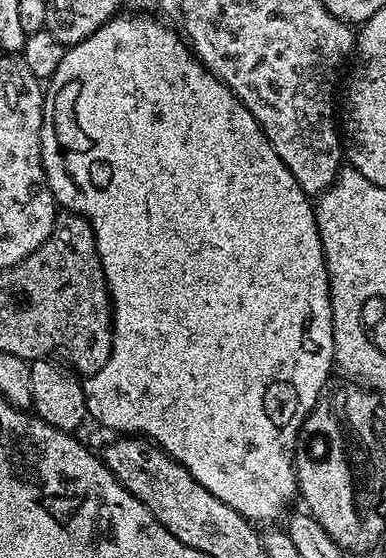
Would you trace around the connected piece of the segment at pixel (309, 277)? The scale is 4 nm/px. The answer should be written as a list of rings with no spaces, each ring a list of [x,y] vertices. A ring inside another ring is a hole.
[[[124,16],[112,18],[107,24],[103,24],[95,32],[91,32],[91,36],[87,36],[87,40],[68,47],[65,52],[65,62],[59,64],[55,76],[48,79],[47,89],[44,91],[45,107],[43,108],[43,124],[41,125],[41,159],[47,176],[47,184],[51,188],[53,199],[57,201],[57,205],[62,211],[70,214],[81,214],[84,218],[88,218],[97,241],[101,267],[109,285],[109,301],[113,303],[113,351],[107,360],[107,364],[103,364],[103,368],[99,368],[99,372],[88,375],[83,382],[85,403],[89,409],[88,417],[92,421],[94,418],[99,425],[114,430],[114,435],[140,436],[155,443],[162,450],[167,451],[176,462],[183,464],[183,468],[187,468],[187,472],[191,472],[191,476],[195,476],[195,480],[199,480],[199,484],[203,484],[203,488],[207,488],[207,492],[211,492],[211,496],[219,496],[219,500],[223,500],[223,504],[235,508],[254,524],[260,524],[260,522],[273,524],[276,523],[273,521],[280,516],[281,509],[284,506],[291,505],[293,498],[295,502],[295,495],[298,493],[295,469],[297,433],[304,427],[305,417],[313,411],[318,398],[330,385],[330,383],[328,384],[329,373],[334,373],[335,370],[333,333],[331,332],[331,300],[329,299],[329,269],[325,266],[325,249],[321,243],[319,228],[317,227],[317,211],[310,195],[305,194],[303,188],[299,188],[299,184],[295,180],[295,176],[291,176],[287,164],[283,164],[283,160],[279,160],[275,148],[271,148],[271,144],[265,133],[259,128],[255,116],[251,116],[251,112],[247,112],[247,108],[237,99],[235,92],[231,92],[231,88],[227,88],[227,84],[219,81],[197,59],[188,41],[172,25],[166,24],[160,17],[157,17],[158,19],[149,18],[153,16],[129,17],[133,18],[124,18]]]

